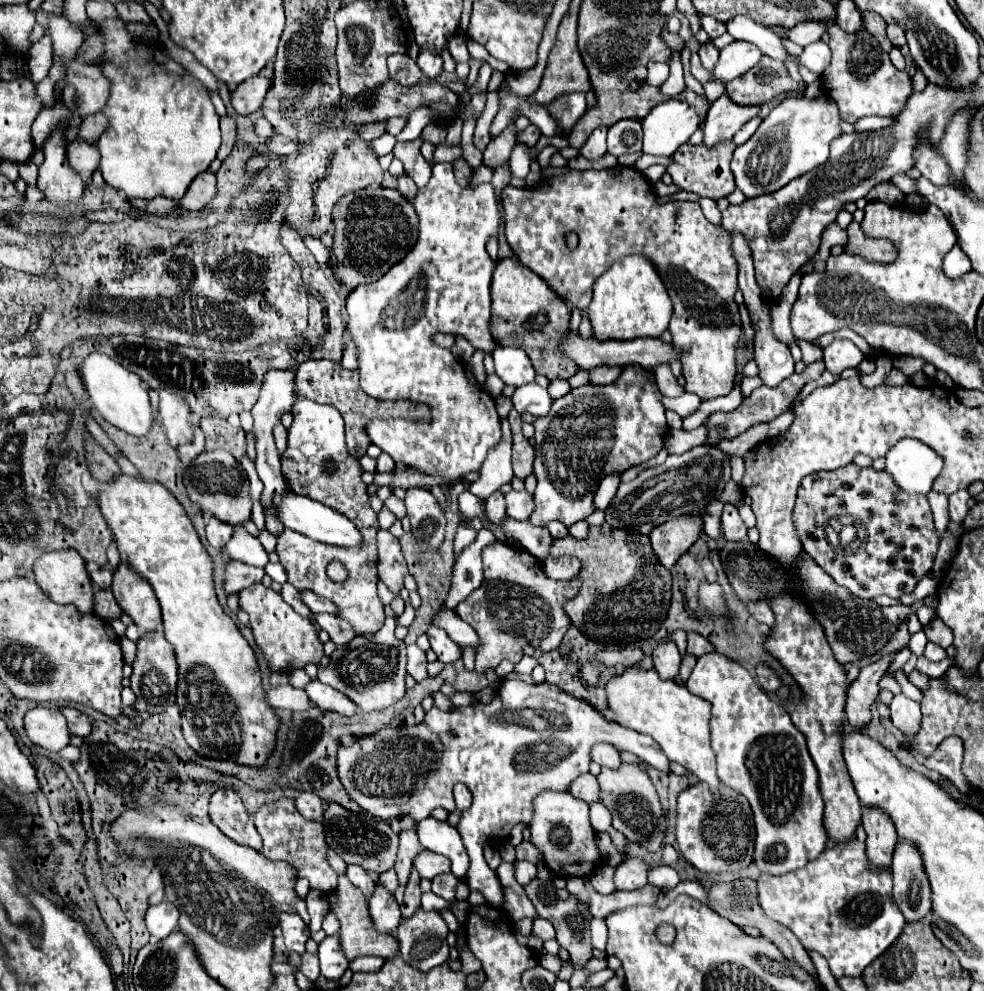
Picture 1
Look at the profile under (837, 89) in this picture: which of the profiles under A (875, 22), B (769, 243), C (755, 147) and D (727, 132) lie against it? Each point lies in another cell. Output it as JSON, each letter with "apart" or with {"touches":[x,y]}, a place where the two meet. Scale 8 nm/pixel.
{"A":{"touches":[876,39]},"B":{"touches":[904,107]},"C":{"touches":[833,102]},"D":"apart"}

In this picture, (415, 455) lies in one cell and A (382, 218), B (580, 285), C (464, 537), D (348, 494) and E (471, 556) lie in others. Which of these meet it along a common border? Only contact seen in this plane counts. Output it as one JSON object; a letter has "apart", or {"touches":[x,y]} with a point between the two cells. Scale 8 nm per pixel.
{"A":{"touches":[405,254]},"B":{"touches":[501,214]},"C":"apart","D":"apart","E":"apart"}

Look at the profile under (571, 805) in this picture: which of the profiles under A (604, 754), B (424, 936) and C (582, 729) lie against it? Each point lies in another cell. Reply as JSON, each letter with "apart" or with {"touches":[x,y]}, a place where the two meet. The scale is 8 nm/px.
{"A":"apart","B":"apart","C":{"touches":[536,795]}}

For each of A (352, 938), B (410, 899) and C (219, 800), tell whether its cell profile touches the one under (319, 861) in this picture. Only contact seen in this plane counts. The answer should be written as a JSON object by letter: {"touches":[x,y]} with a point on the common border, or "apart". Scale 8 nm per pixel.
{"A":{"touches":[336,882]},"B":"apart","C":{"touches":[257,831]}}

